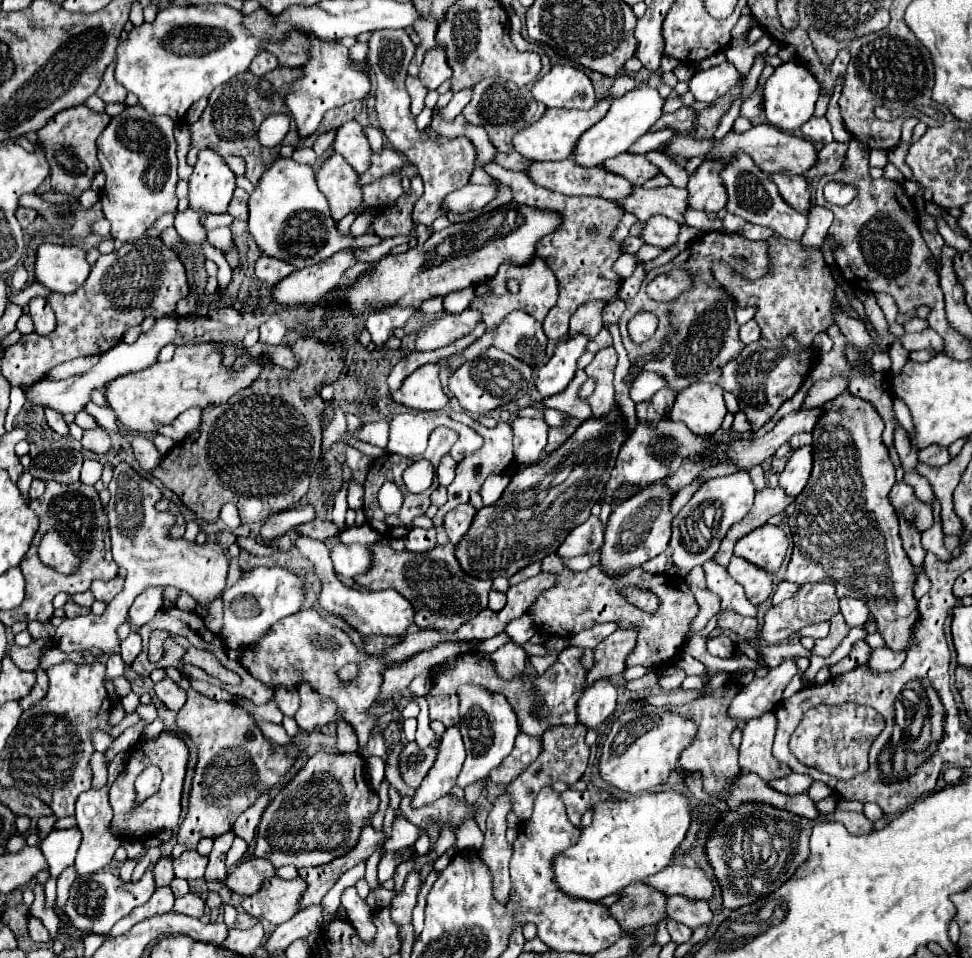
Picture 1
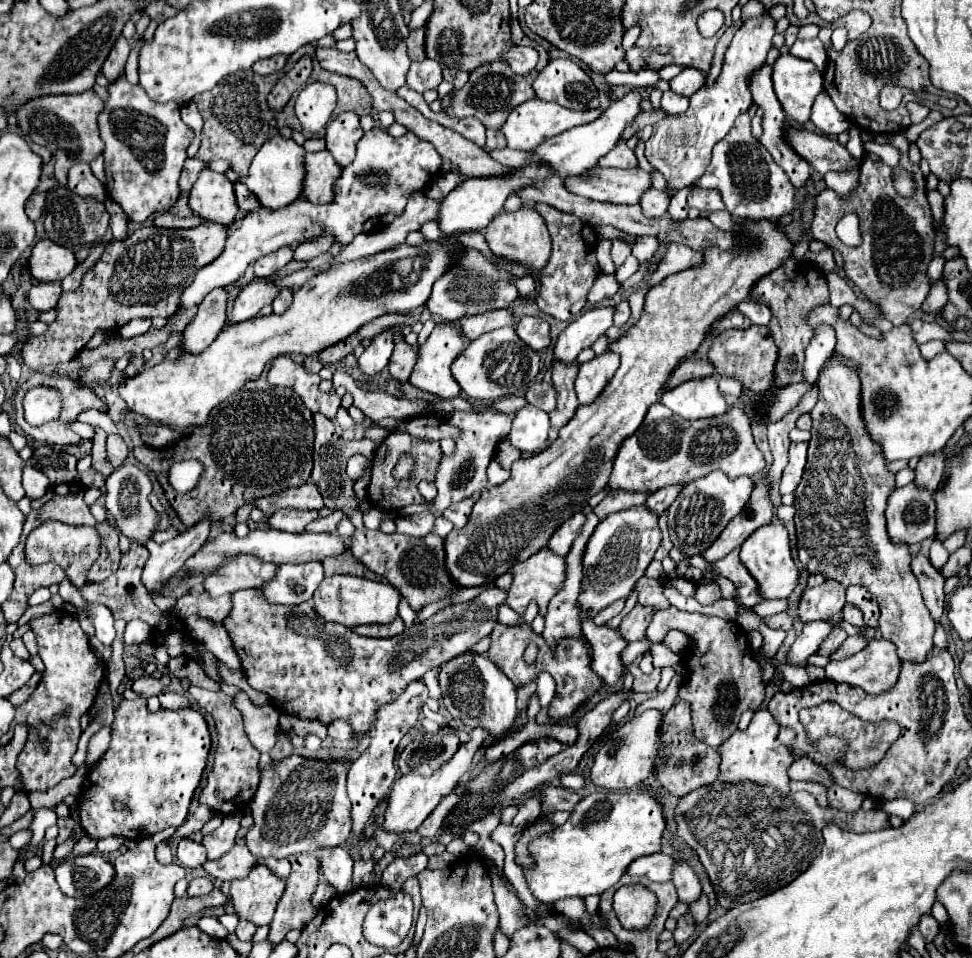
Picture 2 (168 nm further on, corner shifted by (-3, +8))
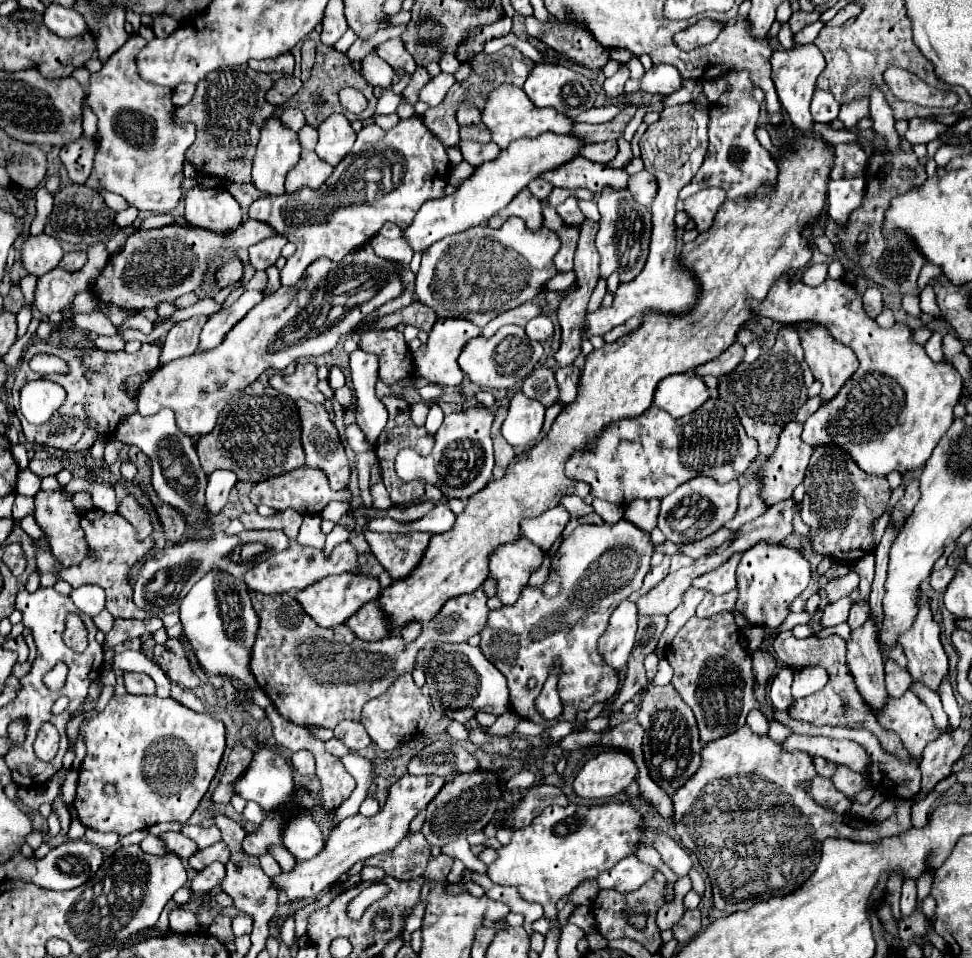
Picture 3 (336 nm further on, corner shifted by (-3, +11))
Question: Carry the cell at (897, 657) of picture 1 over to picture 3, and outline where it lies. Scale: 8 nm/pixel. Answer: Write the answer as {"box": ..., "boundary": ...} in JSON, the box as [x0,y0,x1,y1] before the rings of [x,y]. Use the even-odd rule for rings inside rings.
{"box":[884,659,912,697],"boundary":[[[894,659],[884,661],[884,673],[886,673],[886,691],[890,697],[904,695],[912,683],[910,673],[902,669]]]}

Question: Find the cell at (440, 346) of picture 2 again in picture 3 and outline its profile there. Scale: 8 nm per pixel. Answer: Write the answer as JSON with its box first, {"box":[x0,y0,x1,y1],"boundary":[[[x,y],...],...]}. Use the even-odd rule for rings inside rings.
{"box":[414,319,482,387],"boundary":[[[438,319],[434,323],[432,331],[430,331],[426,349],[414,351],[414,371],[416,371],[416,377],[422,377],[428,383],[442,385],[442,387],[456,387],[456,385],[460,385],[462,379],[464,379],[464,373],[458,367],[456,359],[458,359],[462,347],[466,345],[466,341],[470,341],[472,337],[478,337],[480,331],[482,329],[478,325],[474,325],[474,323],[470,323],[468,319]]]}

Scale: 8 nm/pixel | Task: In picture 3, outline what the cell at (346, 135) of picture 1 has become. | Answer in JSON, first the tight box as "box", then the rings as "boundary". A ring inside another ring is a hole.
{"box":[316,113,356,165],"boundary":[[[334,113],[326,121],[322,121],[318,131],[320,141],[316,145],[316,153],[330,165],[338,165],[350,153],[356,141],[356,131],[352,129],[350,121],[340,113]]]}

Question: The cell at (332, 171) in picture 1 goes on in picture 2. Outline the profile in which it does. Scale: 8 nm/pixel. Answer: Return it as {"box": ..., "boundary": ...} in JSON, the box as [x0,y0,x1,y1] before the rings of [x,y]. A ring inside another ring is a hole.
{"box":[302,150,340,204],"boundary":[[[328,150],[306,154],[306,178],[302,182],[304,198],[314,204],[328,204],[334,198],[334,180],[340,176],[340,166]]]}

